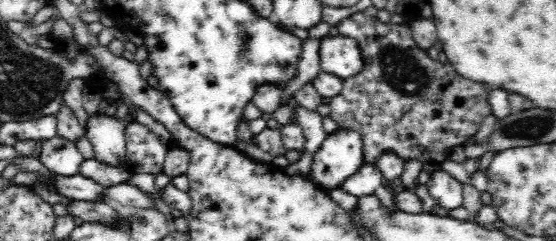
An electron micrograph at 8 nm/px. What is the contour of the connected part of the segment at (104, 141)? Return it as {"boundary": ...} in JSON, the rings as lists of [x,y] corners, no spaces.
{"boundary":[[[100,112],[98,114],[88,114],[88,118],[86,118],[86,140],[94,146],[98,162],[104,162],[108,166],[128,168],[128,164],[126,164],[126,126],[130,122],[134,122],[132,116],[116,122],[116,118],[108,118]]]}

